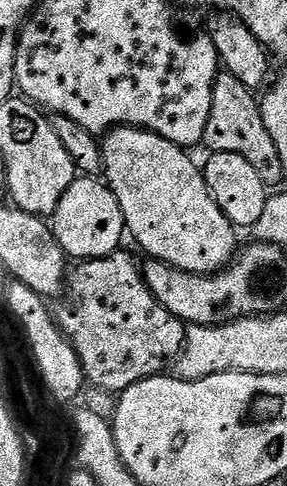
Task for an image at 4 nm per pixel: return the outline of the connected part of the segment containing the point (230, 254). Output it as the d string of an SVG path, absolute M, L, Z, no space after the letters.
M130 127L112 129L101 144L105 180L121 203L126 232L135 236L148 258L204 275L218 273L235 260L236 226L217 207L202 168L195 166L188 150L148 129Z

